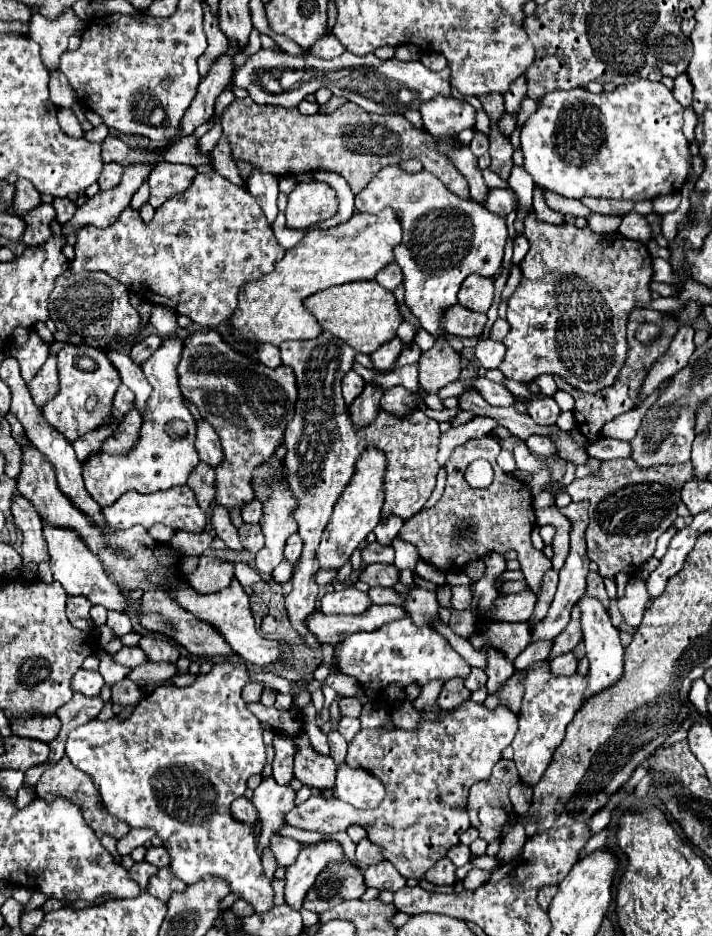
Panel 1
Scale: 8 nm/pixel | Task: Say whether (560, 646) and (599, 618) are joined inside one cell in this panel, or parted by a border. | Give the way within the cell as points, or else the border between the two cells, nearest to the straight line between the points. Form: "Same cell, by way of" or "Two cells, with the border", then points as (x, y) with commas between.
Two cells, with the border (577, 604), (579, 612), (581, 612), (580, 624), (581, 629), (583, 630), (582, 639)

